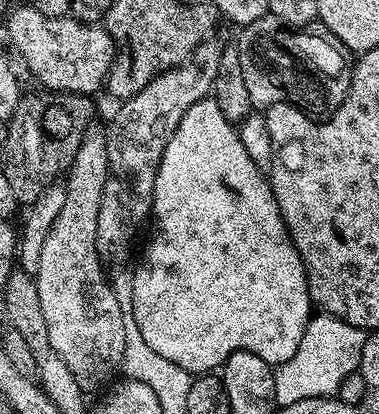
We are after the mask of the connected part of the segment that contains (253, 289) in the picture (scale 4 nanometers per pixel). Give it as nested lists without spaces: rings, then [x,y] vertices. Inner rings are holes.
[[[213,98],[198,100],[185,110],[185,118],[173,130],[173,138],[165,146],[165,154],[161,158],[161,166],[157,170],[157,182],[153,190],[153,202],[151,203],[151,216],[155,220],[155,237],[139,264],[139,269],[134,269],[131,281],[133,282],[133,318],[137,318],[137,330],[141,330],[141,338],[161,358],[169,358],[177,366],[181,366],[186,372],[192,374],[211,374],[216,371],[234,352],[252,352],[257,354],[267,364],[278,366],[289,362],[293,354],[297,354],[297,346],[301,346],[301,334],[305,334],[307,323],[313,315],[313,305],[305,266],[301,262],[301,254],[293,246],[291,236],[287,233],[285,222],[281,218],[281,210],[275,201],[275,195],[271,189],[270,179],[265,175],[264,169],[258,168],[249,158],[245,146],[241,146],[239,129],[232,121],[221,114],[221,108]]]

